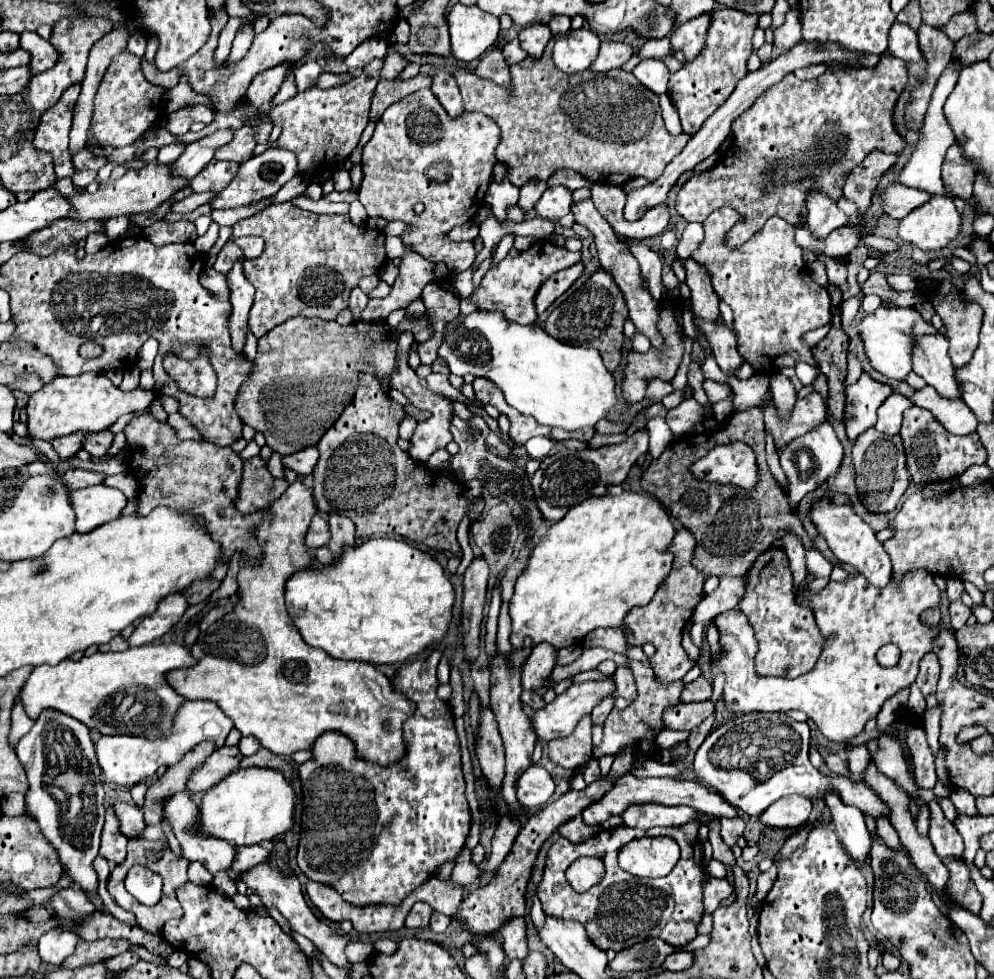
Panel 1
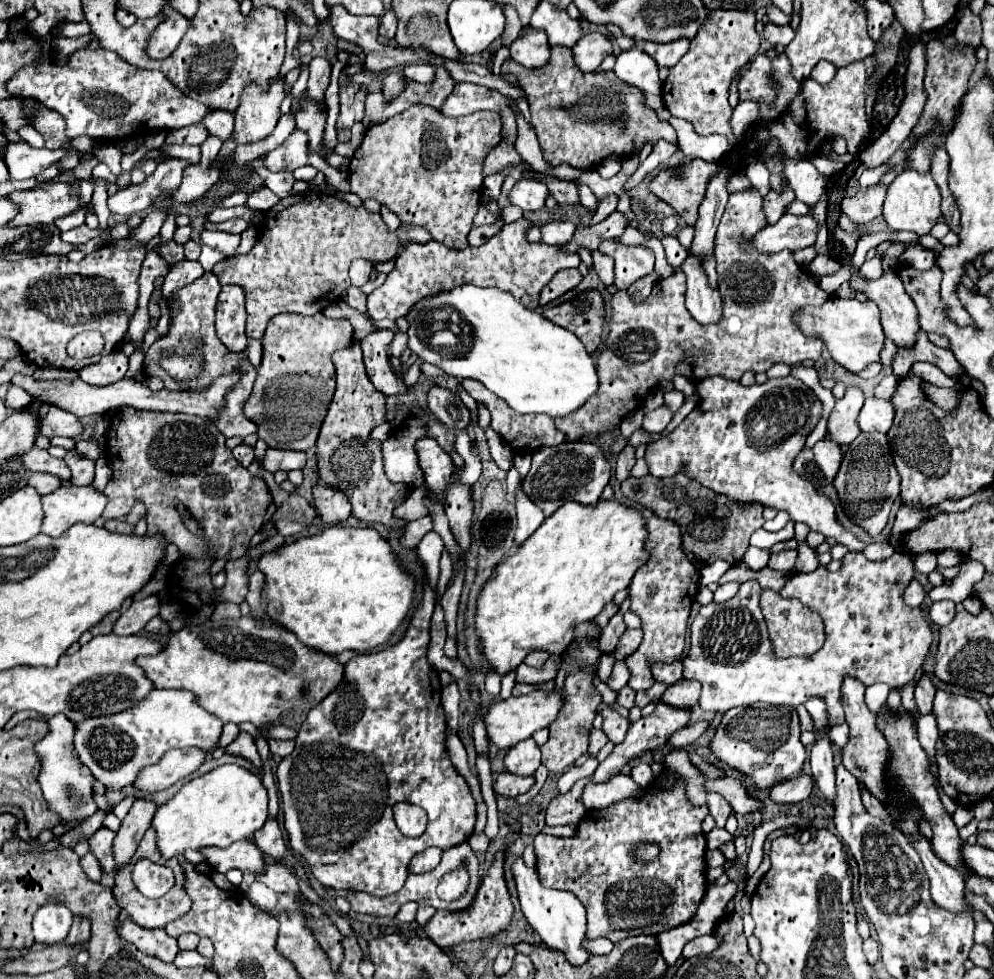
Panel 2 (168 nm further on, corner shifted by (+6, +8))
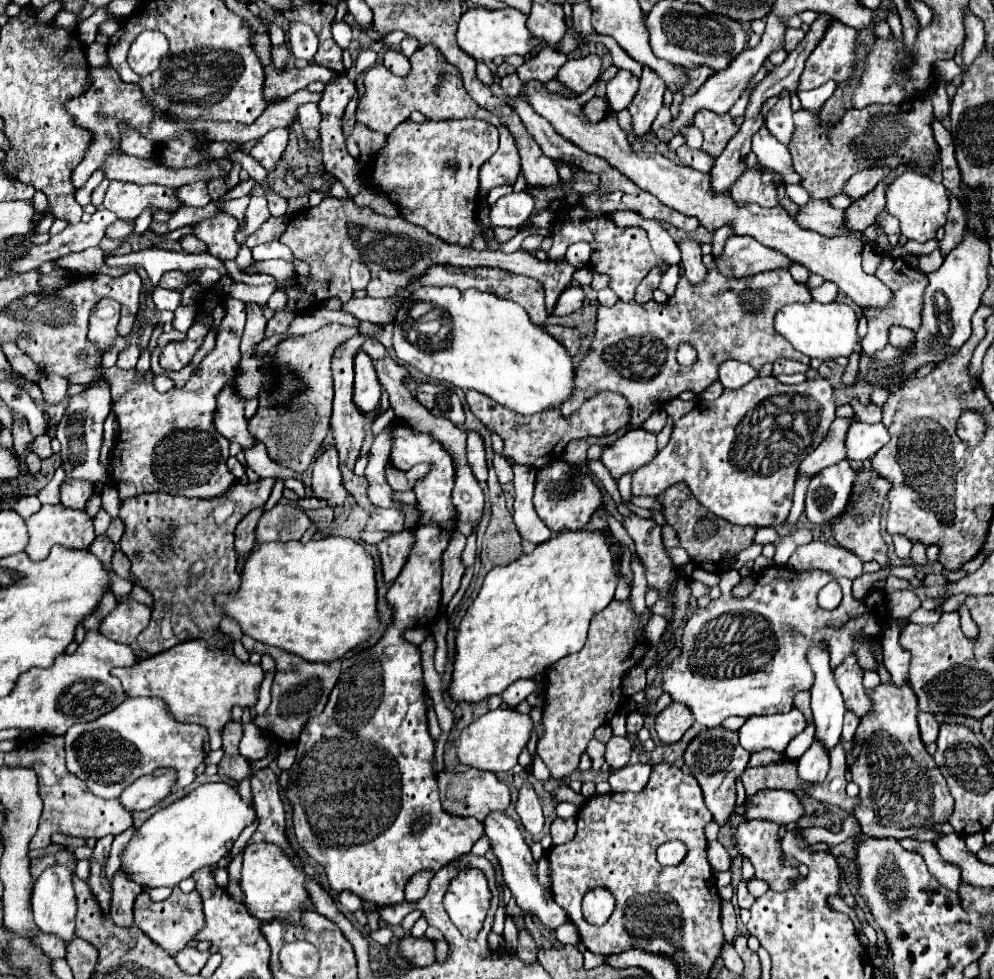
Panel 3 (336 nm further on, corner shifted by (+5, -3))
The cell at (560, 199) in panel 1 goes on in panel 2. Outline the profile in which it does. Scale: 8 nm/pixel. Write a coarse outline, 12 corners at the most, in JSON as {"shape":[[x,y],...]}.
{"shape":[[515,183],[509,197],[523,211],[539,211],[547,201],[545,183]]}

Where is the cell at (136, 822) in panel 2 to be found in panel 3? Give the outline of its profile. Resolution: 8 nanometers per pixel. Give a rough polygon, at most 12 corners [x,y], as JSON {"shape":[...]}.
{"shape":[[118,870],[112,882],[110,918],[134,924],[134,900],[142,888]]}

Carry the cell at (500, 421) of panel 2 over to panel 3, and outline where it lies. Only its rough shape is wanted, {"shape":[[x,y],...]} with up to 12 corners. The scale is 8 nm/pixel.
{"shape":[[468,390],[466,402],[518,464],[542,468],[574,438],[630,422],[622,394],[560,410],[512,414]]}

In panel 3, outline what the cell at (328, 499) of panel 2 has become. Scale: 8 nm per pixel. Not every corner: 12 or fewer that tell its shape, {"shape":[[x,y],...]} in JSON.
{"shape":[[336,448],[314,460],[312,492],[334,506],[348,498]]}

